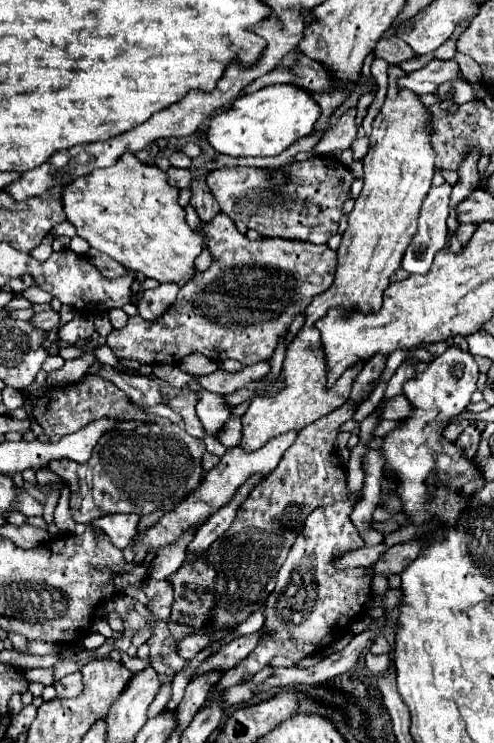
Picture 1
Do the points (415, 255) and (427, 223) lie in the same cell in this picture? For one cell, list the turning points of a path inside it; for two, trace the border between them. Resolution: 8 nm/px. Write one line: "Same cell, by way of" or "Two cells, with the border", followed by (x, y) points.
Same cell, by way of (424, 238)

